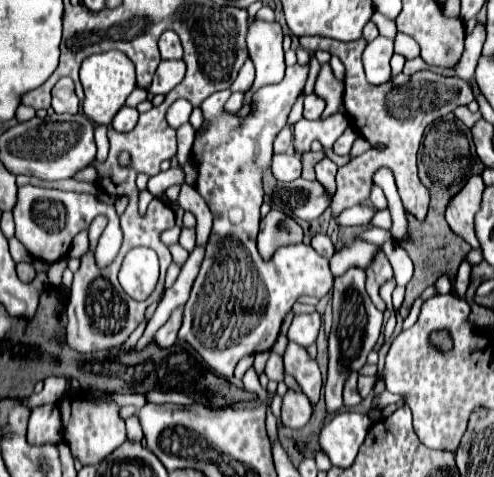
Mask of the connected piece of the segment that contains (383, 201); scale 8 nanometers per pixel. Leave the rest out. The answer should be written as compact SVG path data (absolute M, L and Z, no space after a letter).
M371 186L371 196L369 196L369 202L373 204L373 208L377 210L383 210L387 206L387 198L383 196L383 190L379 186Z

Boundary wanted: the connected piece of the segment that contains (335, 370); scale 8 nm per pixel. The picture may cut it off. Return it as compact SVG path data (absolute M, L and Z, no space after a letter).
M349 268L333 286L333 328L329 334L329 374L325 382L327 412L343 408L343 384L351 372L359 372L367 362L367 354L377 344L383 326L383 312L375 308L365 290L365 270Z

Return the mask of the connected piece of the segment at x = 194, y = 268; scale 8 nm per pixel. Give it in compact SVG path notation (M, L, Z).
M195 246L195 250L193 250L193 252L189 254L189 258L187 258L187 262L185 262L185 266L183 266L183 270L181 270L177 282L175 282L171 288L165 290L163 300L159 302L159 306L157 306L153 318L147 322L147 328L145 328L143 336L141 336L139 342L133 346L133 352L145 350L145 348L151 344L155 332L169 320L169 316L173 314L173 310L179 308L179 306L183 306L183 304L187 302L187 296L189 296L189 292L191 292L191 288L193 288L195 276L197 276L197 272L199 272L199 268L201 268L203 256L205 256L205 246Z

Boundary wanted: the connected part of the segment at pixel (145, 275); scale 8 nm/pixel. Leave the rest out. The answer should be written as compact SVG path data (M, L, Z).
M151 248L127 252L119 270L119 282L133 300L147 300L159 280L159 260Z

